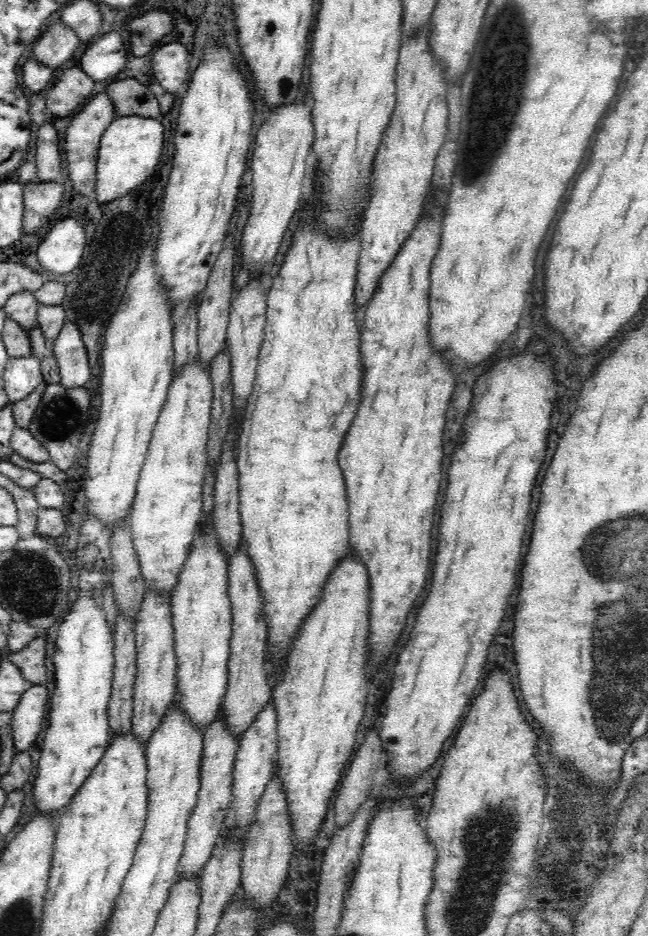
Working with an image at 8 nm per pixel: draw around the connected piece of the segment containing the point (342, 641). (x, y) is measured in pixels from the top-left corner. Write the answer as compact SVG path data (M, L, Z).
M348 546L348 552L334 568L328 576L328 581L324 584L322 600L312 608L312 613L308 614L308 622L300 628L300 634L297 634L297 640L293 645L292 654L289 655L287 673L284 674L283 680L277 684L274 690L274 705L277 713L277 762L278 776L281 782L281 787L286 793L286 802L291 820L291 843L294 848L300 852L306 852L310 848L310 844L314 842L316 834L320 832L324 820L326 820L326 810L328 810L328 800L330 796L334 796L334 790L342 778L344 768L350 764L350 756L354 752L354 740L358 734L358 725L364 716L364 708L366 706L366 698L368 690L368 680L366 680L366 638L370 634L370 591L369 591L369 576L364 562L360 562L359 558L353 554L353 548Z

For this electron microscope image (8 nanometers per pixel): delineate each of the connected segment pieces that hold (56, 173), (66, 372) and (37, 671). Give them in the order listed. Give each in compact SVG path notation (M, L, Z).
M52 122L40 128L36 138L36 167L38 168L38 180L40 182L61 183L62 160L60 160L60 142L58 130Z
M70 320L53 342L54 357L60 371L60 384L64 388L80 388L90 380L90 365L82 332Z
M37 635L36 638L27 644L27 646L18 653L7 652L5 657L11 660L16 667L20 667L20 671L34 686L46 685L46 638Z

